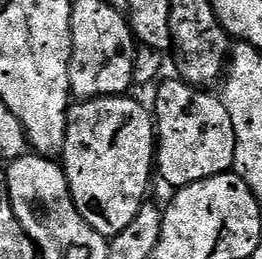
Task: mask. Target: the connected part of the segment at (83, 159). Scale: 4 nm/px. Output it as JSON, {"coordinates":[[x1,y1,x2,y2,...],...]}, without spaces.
{"coordinates":[[129,95,97,96,95,100,78,100,66,109,66,137,60,153,60,163,66,172,66,181,76,210,101,236,113,238,136,218,136,210,147,199,150,172,156,168,156,121,151,109]]}

